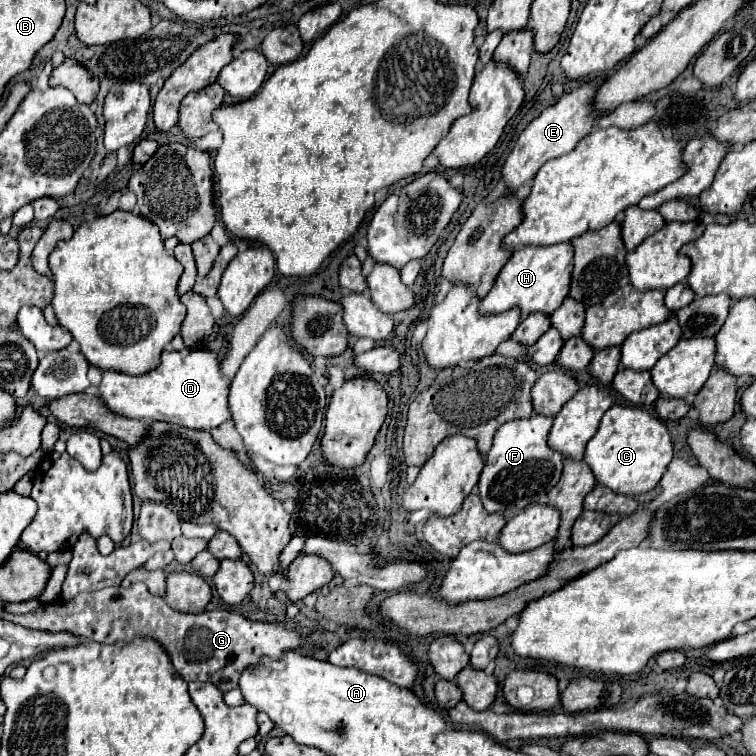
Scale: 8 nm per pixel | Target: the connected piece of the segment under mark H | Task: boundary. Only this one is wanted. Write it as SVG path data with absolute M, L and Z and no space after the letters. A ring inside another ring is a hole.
M552 244L548 248L528 246L512 254L502 268L492 290L482 300L482 314L500 314L518 306L524 316L532 312L552 314L568 296L568 280L572 280L572 244Z

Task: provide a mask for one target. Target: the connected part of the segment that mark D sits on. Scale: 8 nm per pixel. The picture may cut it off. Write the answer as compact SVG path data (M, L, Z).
M164 350L160 366L144 376L128 376L120 372L104 372L100 384L100 398L104 404L122 416L172 422L194 430L212 430L230 420L228 410L230 380L220 370L216 352L192 350L188 354L176 350Z

